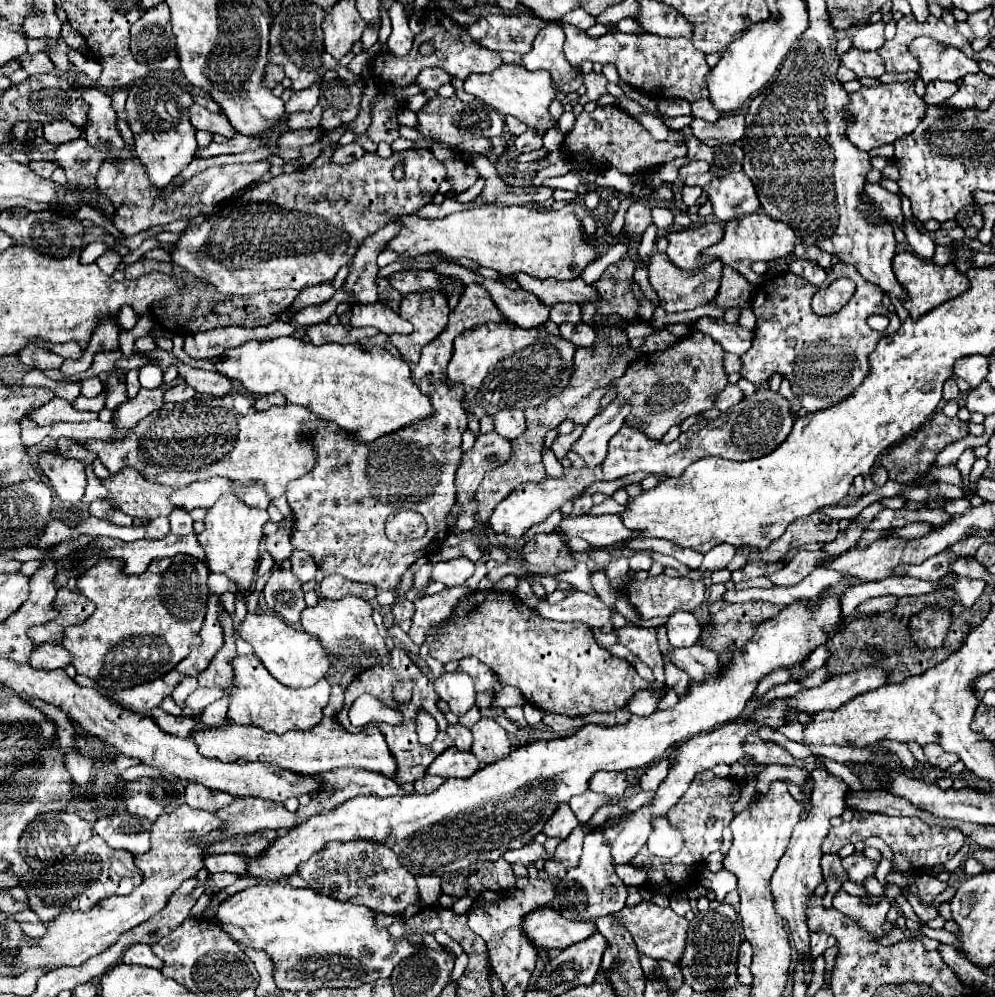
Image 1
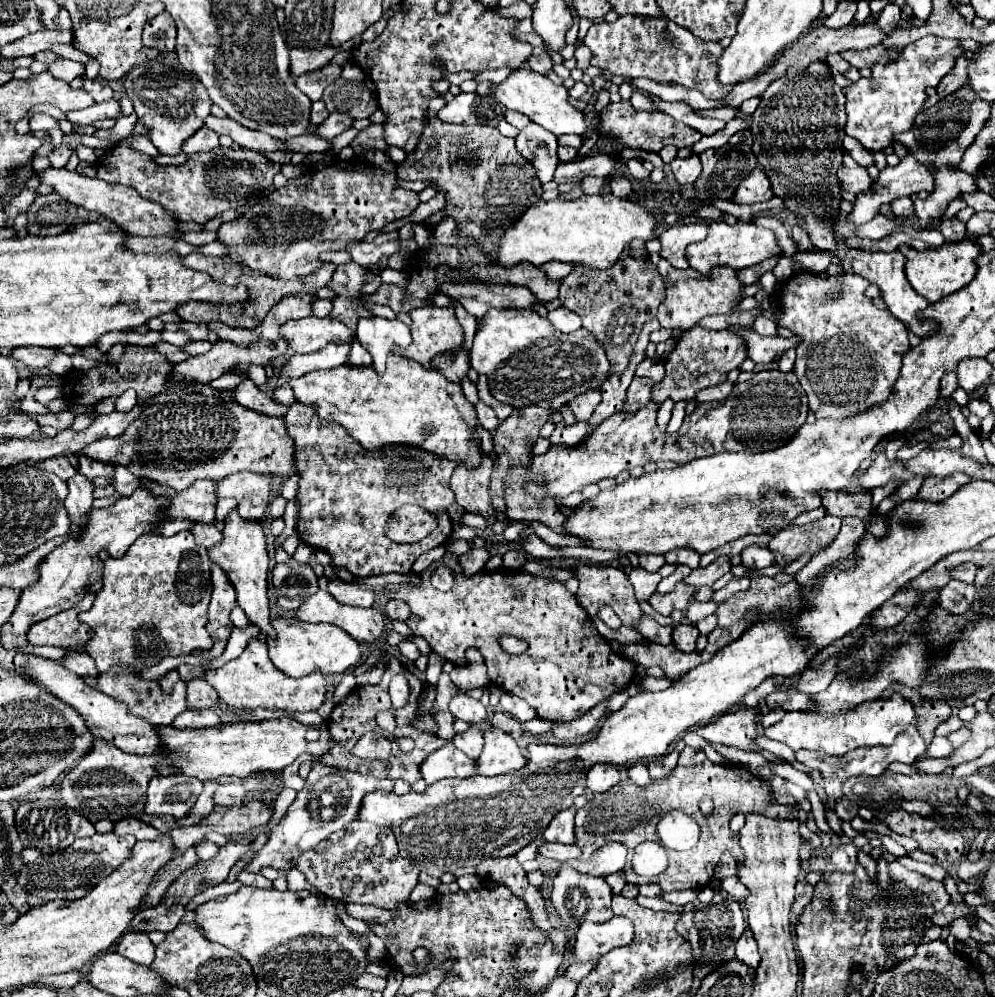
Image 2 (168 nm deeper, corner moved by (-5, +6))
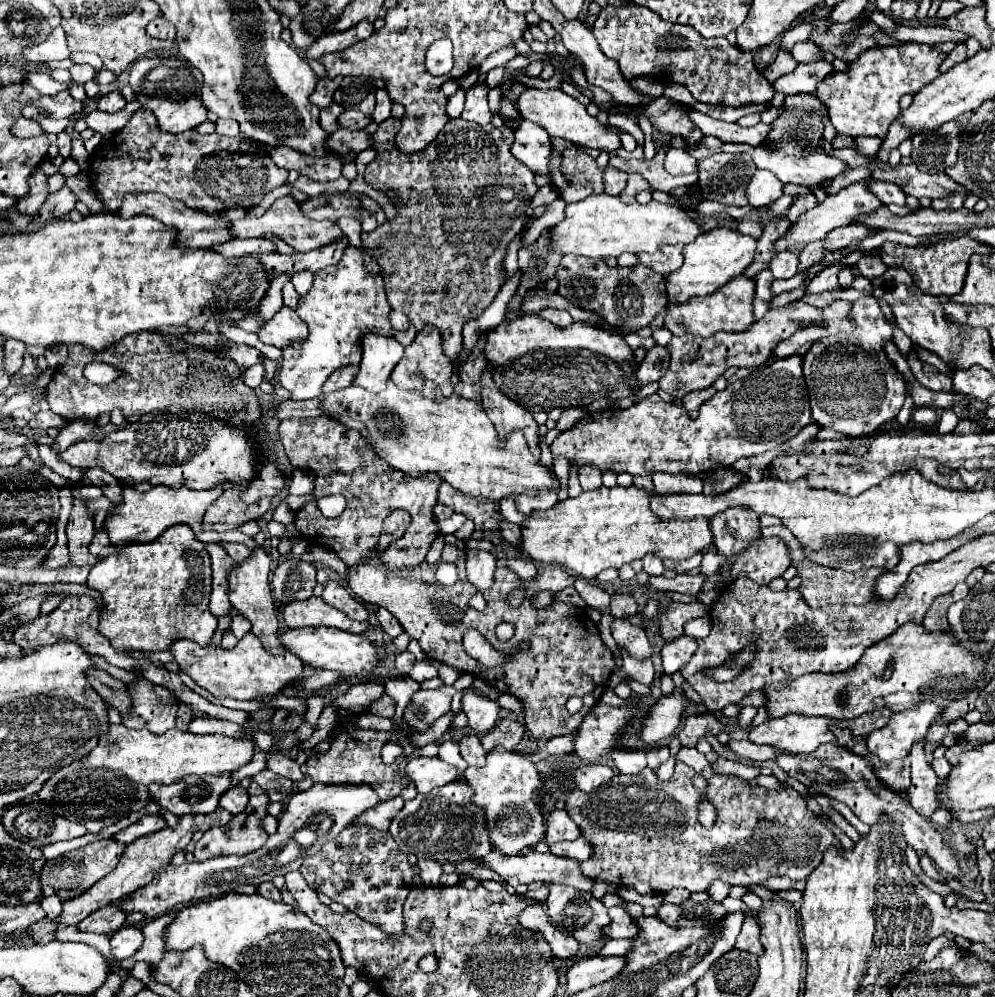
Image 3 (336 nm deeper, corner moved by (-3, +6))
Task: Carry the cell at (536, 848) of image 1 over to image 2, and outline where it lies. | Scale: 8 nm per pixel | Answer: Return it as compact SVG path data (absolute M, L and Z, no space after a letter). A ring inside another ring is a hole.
M544 843L540 849L538 849L538 853L542 855L542 857L548 857L548 859L556 859L556 861L560 861L560 863L564 863L564 861L568 861L568 859L576 859L576 857L580 857L580 847L576 847L576 845L560 845L560 843Z

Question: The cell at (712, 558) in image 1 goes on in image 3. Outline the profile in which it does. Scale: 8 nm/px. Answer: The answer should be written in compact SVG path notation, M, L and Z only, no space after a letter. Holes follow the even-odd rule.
M680 573L674 579L650 577L650 585L656 591L662 591L662 593L676 591L676 593L688 593L688 595L698 595L704 581L706 581L704 573Z

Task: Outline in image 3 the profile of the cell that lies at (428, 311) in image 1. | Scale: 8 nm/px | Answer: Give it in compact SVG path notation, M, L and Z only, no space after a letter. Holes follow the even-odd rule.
M428 325L428 331L418 331L416 339L406 347L404 357L398 361L398 365L394 367L394 371L390 375L390 379L400 389L420 389L422 381L430 379L442 389L442 393L452 393L454 385L452 385L450 377L452 377L452 361L444 353L442 333L436 327L432 327L432 325Z

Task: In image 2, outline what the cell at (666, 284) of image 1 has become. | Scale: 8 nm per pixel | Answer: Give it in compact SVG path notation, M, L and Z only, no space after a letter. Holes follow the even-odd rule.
M652 253L650 261L658 267L658 273L662 275L662 279L666 283L666 297L664 297L662 305L658 307L658 321L666 329L684 329L684 331L692 329L702 317L728 313L734 307L738 307L740 301L744 299L740 293L742 283L734 269L716 267L710 277L702 277L694 269L684 269L684 271L674 269L670 263L666 263L662 257L658 257L658 253Z

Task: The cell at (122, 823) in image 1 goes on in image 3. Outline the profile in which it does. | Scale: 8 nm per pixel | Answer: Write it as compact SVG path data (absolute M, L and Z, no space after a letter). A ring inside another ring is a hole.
M144 815L138 823L134 823L134 825L130 825L128 829L116 833L114 837L116 837L118 841L132 843L134 839L144 837L144 835L154 833L154 831L160 831L160 829L164 829L164 827L166 827L166 821L164 821L164 819L160 819L160 817L156 817L156 815Z

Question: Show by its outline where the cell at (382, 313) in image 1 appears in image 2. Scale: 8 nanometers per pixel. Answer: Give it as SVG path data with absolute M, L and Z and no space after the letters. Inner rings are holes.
M364 317L358 321L356 339L368 349L372 355L374 371L380 375L386 371L386 357L394 345L408 347L412 343L410 327L400 319L382 319L382 317Z

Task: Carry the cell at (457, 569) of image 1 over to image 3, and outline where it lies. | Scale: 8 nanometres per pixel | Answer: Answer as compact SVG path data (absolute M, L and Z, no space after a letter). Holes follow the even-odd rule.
M468 549L466 551L466 573L468 581L474 583L480 591L492 585L492 573L496 569L496 557L482 549Z

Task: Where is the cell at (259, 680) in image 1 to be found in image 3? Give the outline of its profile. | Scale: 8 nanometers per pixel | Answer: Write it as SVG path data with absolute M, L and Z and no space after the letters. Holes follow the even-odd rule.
M254 633L244 635L232 651L216 649L212 645L200 647L192 641L176 641L170 651L174 653L180 669L214 697L232 697L240 701L274 697L304 673L304 663L294 653L284 651L282 655L272 655L262 647L260 639Z

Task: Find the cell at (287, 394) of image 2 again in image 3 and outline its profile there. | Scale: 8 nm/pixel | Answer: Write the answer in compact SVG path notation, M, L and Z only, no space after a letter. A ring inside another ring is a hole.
M354 245L346 247L338 265L322 269L314 275L314 285L308 295L300 297L296 313L302 317L302 321L306 321L312 333L308 335L308 341L300 341L300 345L288 345L288 349L282 349L284 355L278 369L278 383L290 391L293 400L318 399L330 373L334 373L338 367L360 363L362 333L394 333L388 321L390 305L386 301L382 277L366 273L362 265L362 253Z

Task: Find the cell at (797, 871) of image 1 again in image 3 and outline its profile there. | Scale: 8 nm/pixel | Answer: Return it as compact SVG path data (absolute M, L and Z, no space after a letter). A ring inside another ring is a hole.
M922 701L916 709L894 713L884 729L866 737L868 753L876 755L882 763L908 757L912 745L926 737L926 731L938 713L940 707L932 701Z

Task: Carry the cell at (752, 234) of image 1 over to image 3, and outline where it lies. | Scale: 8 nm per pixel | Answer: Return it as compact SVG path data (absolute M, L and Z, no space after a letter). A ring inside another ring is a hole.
M716 227L708 233L702 233L694 239L694 243L688 243L684 247L684 265L668 275L668 297L670 301L688 301L692 295L708 295L714 293L718 287L722 287L728 279L742 275L748 265L754 263L756 255L756 243L758 239L750 235L742 235L738 231Z

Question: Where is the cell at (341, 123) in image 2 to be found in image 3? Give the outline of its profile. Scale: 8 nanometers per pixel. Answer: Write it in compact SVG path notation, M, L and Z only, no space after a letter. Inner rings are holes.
M348 109L348 111L344 111L344 113L338 117L338 125L340 125L342 129L350 129L350 131L354 131L354 129L364 129L368 123L372 123L372 117L364 115L364 113L356 111L356 109Z

